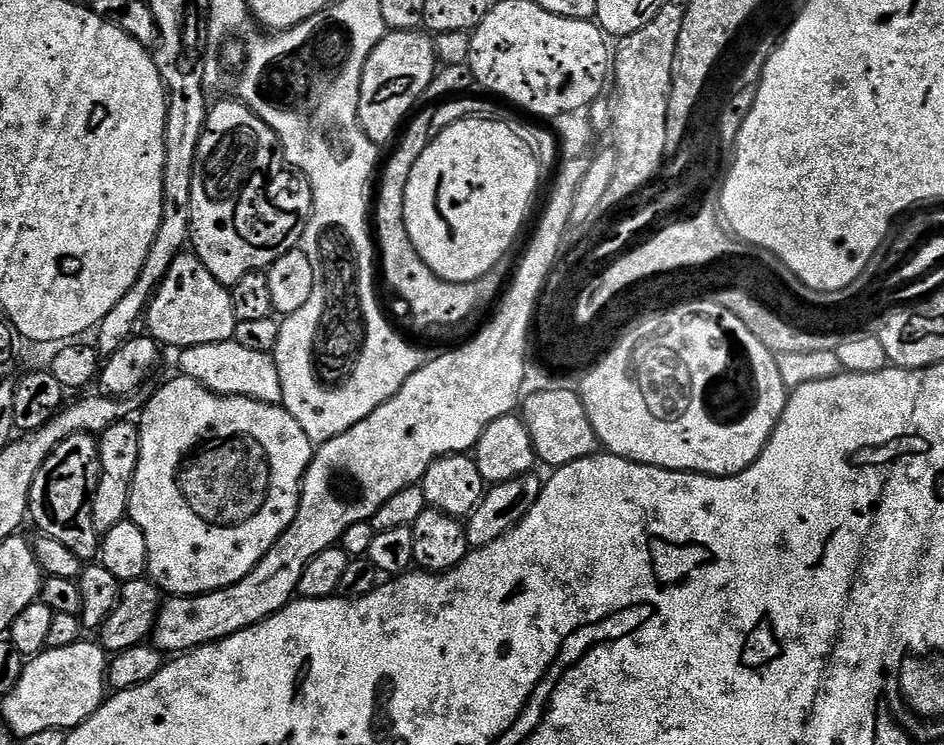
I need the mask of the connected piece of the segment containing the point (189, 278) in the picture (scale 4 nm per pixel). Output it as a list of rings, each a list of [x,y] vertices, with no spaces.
[[[188,250],[174,258],[170,270],[166,270],[166,278],[152,293],[152,299],[148,301],[146,309],[146,324],[147,320],[147,335],[151,336],[157,345],[169,344],[170,347],[176,348],[175,350],[206,346],[210,342],[226,342],[232,339],[237,322],[234,318],[231,291],[225,285],[218,283],[214,274],[210,274],[210,270],[206,270],[204,263]]]

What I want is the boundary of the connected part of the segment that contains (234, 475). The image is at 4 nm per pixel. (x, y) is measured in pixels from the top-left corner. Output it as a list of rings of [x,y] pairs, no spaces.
[[[177,375],[175,379],[166,381],[149,400],[143,401],[142,411],[138,416],[140,453],[128,494],[127,519],[134,521],[142,532],[146,572],[151,583],[169,597],[201,596],[203,592],[213,592],[246,578],[246,574],[254,570],[254,566],[270,551],[274,542],[278,542],[290,522],[294,522],[296,507],[300,505],[300,483],[304,481],[304,472],[312,461],[314,445],[310,438],[306,438],[302,426],[298,426],[298,422],[294,422],[291,414],[280,404],[267,404],[245,396],[219,396],[217,392],[203,388],[189,376]]]

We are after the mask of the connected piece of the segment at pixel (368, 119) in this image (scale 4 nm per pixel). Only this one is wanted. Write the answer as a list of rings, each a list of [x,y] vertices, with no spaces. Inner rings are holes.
[[[389,31],[374,46],[373,52],[365,60],[357,102],[360,128],[373,143],[384,146],[392,135],[397,135],[398,129],[413,111],[411,108],[415,106],[416,99],[431,86],[432,79],[436,76],[436,68],[438,69],[438,61],[433,37],[423,31]]]

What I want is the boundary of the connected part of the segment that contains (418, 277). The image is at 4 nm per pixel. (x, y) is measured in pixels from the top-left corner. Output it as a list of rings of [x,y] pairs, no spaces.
[[[416,114],[411,119],[416,123],[416,128],[409,128],[412,136],[405,136],[408,144],[395,145],[396,153],[389,158],[388,165],[380,176],[380,193],[376,196],[376,206],[374,202],[374,240],[376,236],[376,244],[380,247],[380,268],[384,271],[384,280],[388,283],[389,290],[408,307],[408,316],[418,327],[436,328],[439,324],[460,324],[467,316],[474,315],[488,303],[491,305],[501,295],[502,280],[500,284],[499,271],[493,270],[469,284],[450,284],[432,273],[430,266],[426,266],[412,249],[404,225],[404,187],[414,162],[418,162],[429,140],[423,129],[424,116]]]

